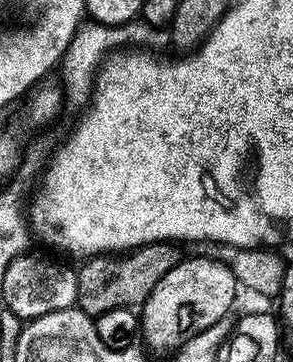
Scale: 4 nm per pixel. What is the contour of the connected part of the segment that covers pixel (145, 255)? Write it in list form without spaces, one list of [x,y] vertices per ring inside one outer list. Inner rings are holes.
[[[158,242],[121,256],[89,259],[83,265],[85,267],[79,269],[77,307],[95,320],[107,312],[141,307],[164,276],[184,261],[181,250],[173,243]]]

